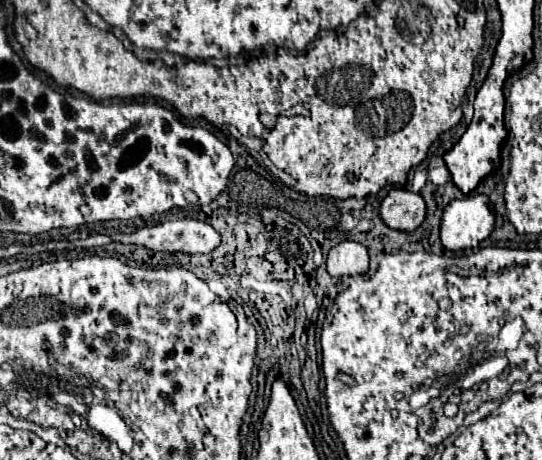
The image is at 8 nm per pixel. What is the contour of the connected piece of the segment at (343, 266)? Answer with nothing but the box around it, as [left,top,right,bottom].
[327,240,369,276]

